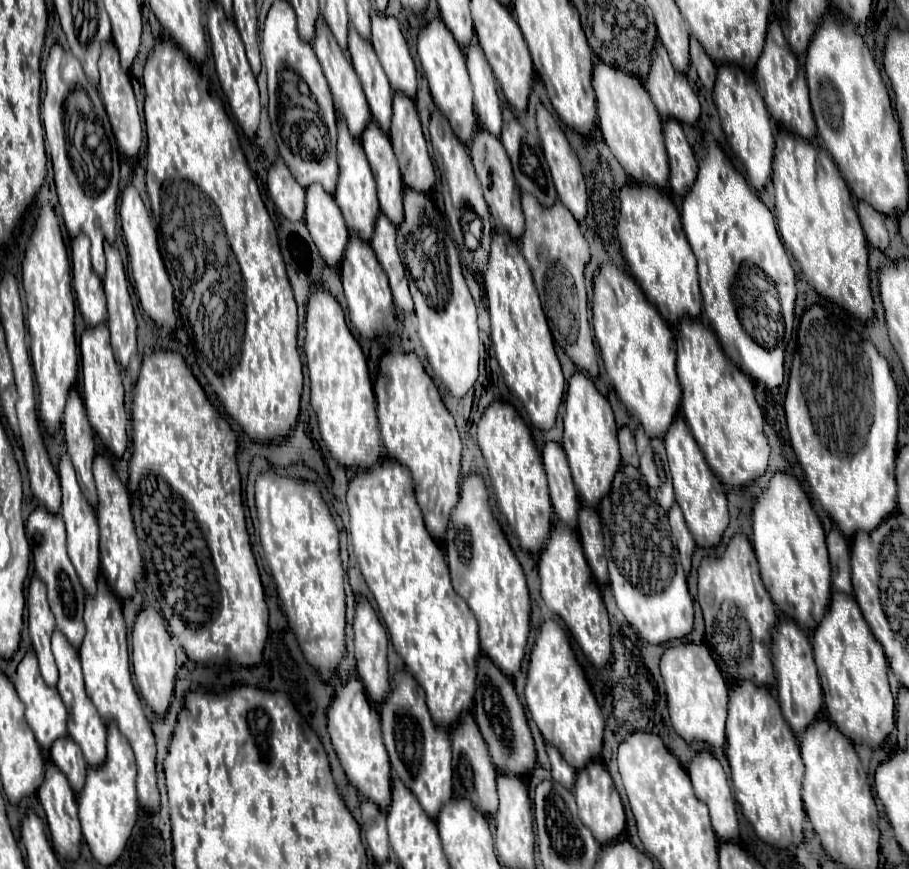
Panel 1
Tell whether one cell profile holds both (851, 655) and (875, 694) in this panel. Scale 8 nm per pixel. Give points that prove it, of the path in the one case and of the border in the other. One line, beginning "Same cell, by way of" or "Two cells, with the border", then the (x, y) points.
Same cell, by way of (860, 676)

